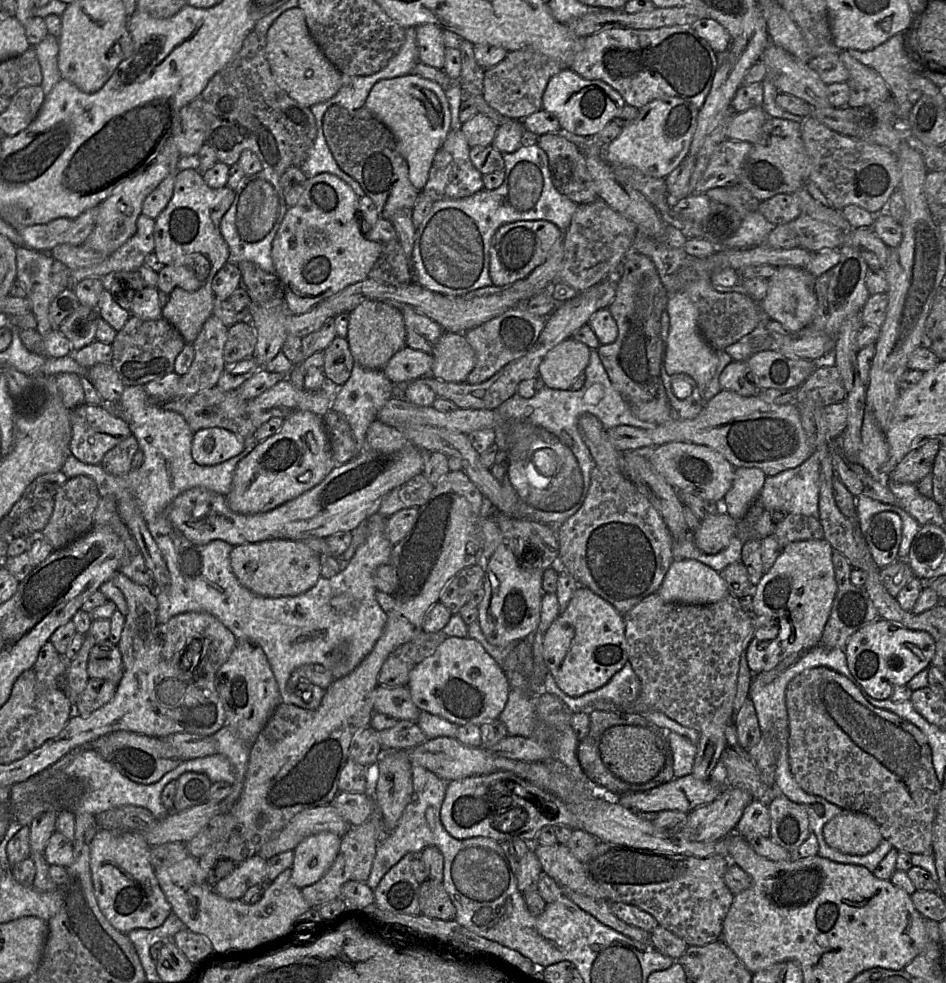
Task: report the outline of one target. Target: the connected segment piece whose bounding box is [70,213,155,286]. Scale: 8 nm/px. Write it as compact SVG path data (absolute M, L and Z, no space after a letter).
M141 213L135 233L119 249L99 263L71 269L71 286L87 277L108 279L120 271L137 270L144 264L145 257L154 252L154 226L155 219Z

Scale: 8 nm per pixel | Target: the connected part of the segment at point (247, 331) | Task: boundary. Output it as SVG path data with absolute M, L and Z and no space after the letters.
M238 322L229 327L223 357L226 365L253 356L257 335L251 322Z

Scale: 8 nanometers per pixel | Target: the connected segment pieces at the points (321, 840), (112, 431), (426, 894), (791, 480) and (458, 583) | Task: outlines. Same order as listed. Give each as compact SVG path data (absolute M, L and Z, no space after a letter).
M323 831L305 838L294 851L291 881L302 889L320 880L333 865L342 838Z
M83 403L75 407L70 420L70 454L86 464L100 464L111 449L133 435L123 419L99 405Z
M427 879L421 882L419 903L421 914L441 920L453 920L456 908L452 903L443 882Z
M823 445L819 452L811 455L798 467L784 470L774 476L766 476L756 501L769 511L801 514L819 519L820 460L826 452L826 446Z
M473 565L458 572L443 589L439 602L453 614L467 604L473 591L483 588L484 565Z

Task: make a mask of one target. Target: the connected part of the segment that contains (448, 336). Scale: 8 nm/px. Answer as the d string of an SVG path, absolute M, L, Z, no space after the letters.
M444 332L431 352L433 364L430 375L447 382L464 382L475 365L475 353L463 333Z

